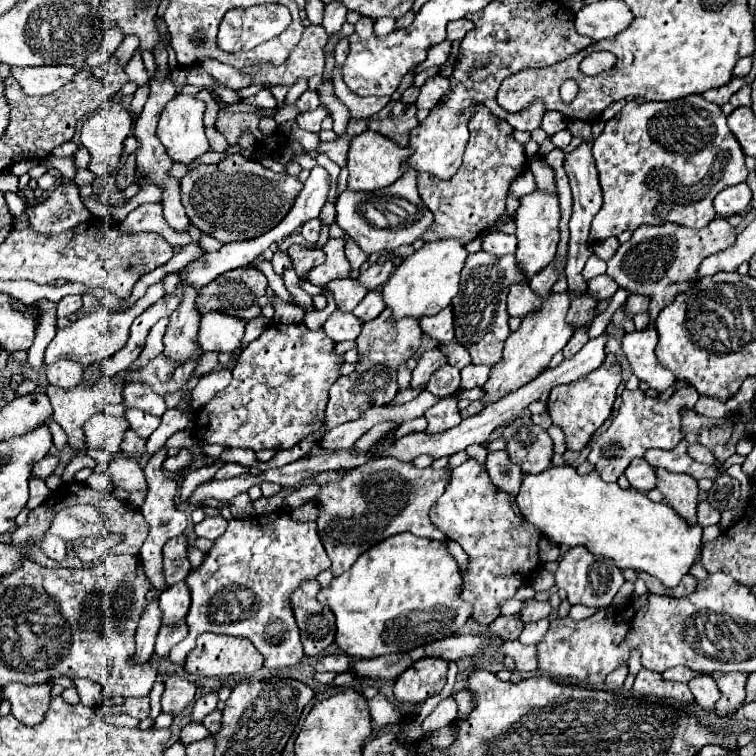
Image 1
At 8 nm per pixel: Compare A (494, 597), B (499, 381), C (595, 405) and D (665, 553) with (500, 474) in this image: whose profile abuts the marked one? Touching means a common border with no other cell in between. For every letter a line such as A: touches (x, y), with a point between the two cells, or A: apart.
A: touches (502, 490)
B: apart
C: apart
D: touches (517, 494)

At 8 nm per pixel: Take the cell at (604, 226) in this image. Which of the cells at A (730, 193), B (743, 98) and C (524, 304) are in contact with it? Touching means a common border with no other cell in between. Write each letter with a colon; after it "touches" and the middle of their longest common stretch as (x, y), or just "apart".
A: touches (719, 193)
B: touches (723, 111)
C: apart

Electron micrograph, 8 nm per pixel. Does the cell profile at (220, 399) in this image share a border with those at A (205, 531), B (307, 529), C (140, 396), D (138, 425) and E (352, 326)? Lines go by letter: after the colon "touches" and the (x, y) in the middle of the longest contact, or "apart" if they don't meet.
A: apart
B: apart
C: apart
D: apart
E: touches (328, 336)

